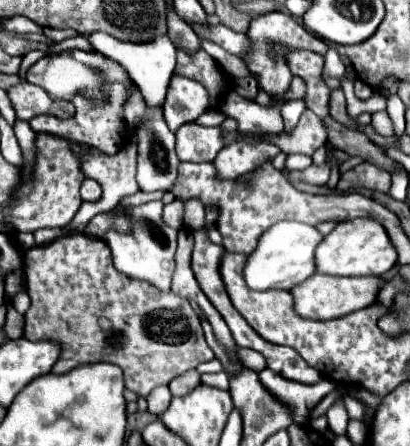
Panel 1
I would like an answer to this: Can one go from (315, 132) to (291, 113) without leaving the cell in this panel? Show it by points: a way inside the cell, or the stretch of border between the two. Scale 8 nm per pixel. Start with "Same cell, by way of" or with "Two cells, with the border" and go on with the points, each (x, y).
Two cells, with the border (284, 131), (286, 133), (291, 133), (295, 129), (295, 126), (297, 126), (300, 117), (303, 115), (303, 112), (305, 112), (306, 109)

